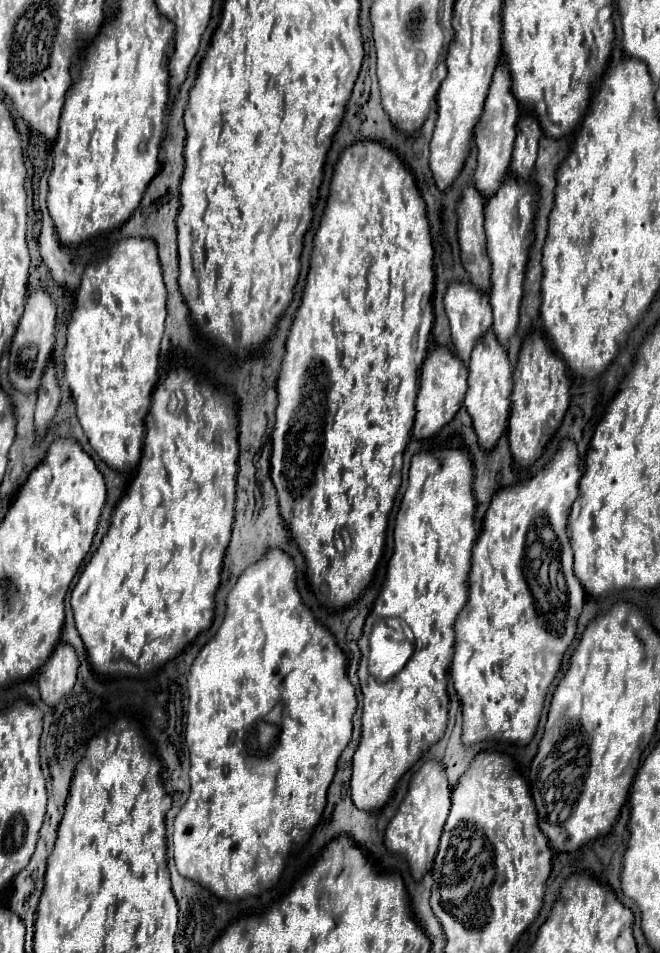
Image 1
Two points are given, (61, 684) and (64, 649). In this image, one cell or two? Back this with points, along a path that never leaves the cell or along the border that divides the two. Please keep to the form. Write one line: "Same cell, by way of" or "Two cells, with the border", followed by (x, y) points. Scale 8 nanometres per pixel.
Same cell, by way of (58, 665)

